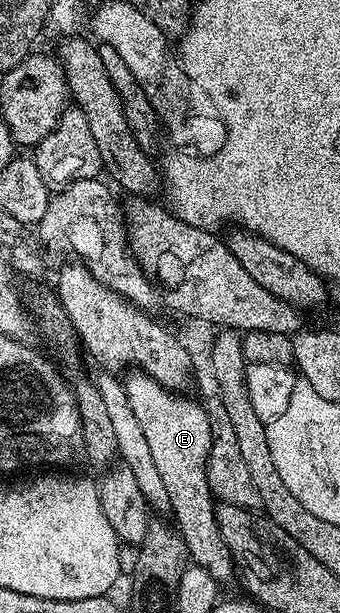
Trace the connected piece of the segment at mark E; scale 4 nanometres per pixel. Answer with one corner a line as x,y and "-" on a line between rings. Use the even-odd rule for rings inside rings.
140,372
126,373
123,385
131,412
135,412
159,476
167,487
172,521
187,544
190,559
206,569
219,584
225,584
232,574
234,577
235,567
231,552
219,532
215,499
209,491
205,461
209,459
213,437
204,405
185,398
189,396
184,393
168,390
151,376

